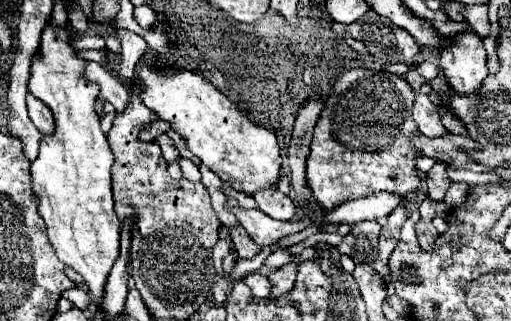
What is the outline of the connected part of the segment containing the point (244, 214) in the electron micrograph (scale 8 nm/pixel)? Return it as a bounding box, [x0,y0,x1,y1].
[228,206,314,248]

